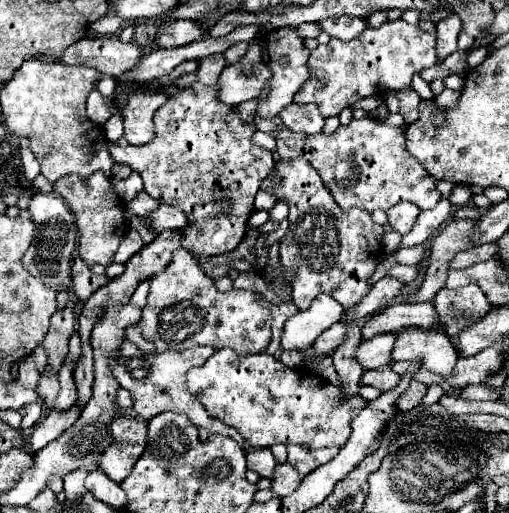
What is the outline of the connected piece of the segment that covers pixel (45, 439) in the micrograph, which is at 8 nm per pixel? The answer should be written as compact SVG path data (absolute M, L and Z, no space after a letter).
M71 407L71 411L63 411L63 415L59 415L59 411L51 411L41 423L35 425L35 431L31 435L31 451L37 453L41 451L47 443L55 441L61 437L63 431L67 431L79 417L79 411L75 411L75 407Z

